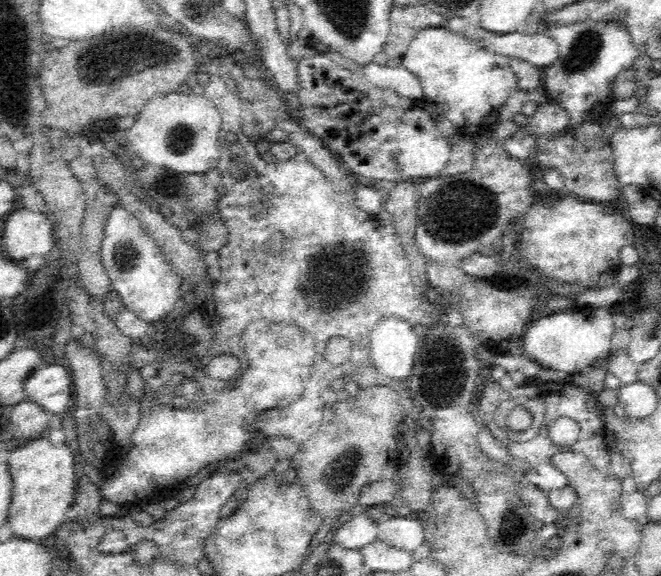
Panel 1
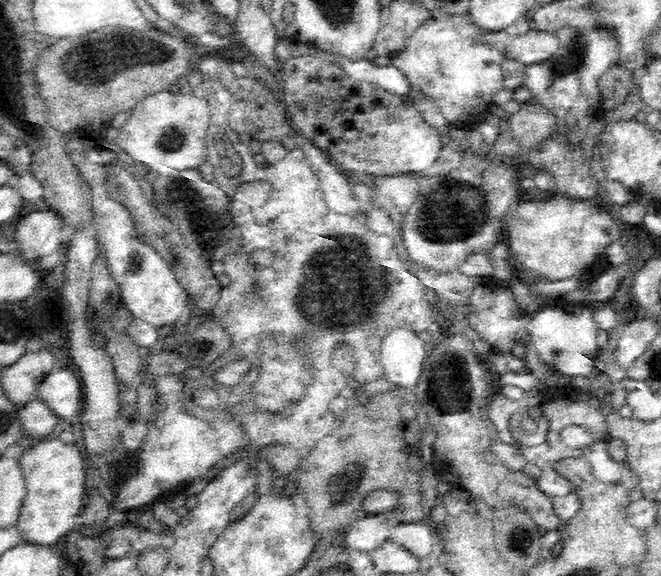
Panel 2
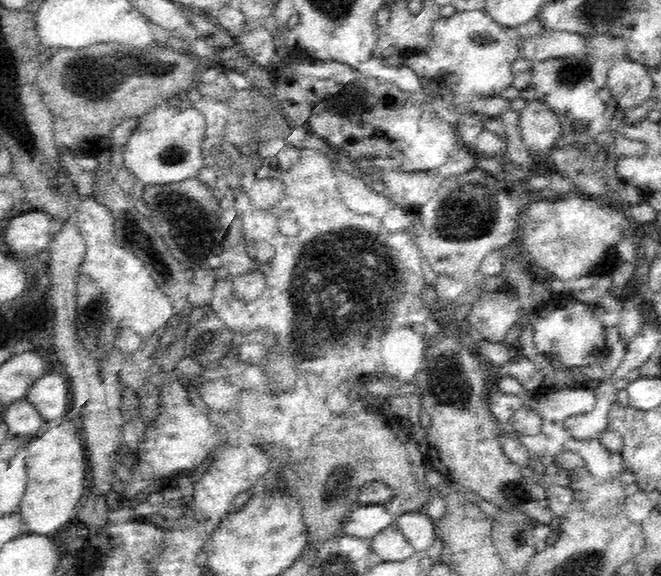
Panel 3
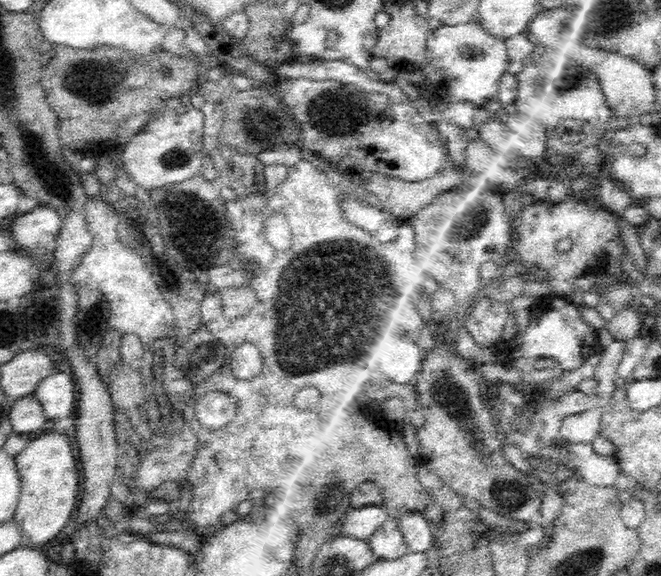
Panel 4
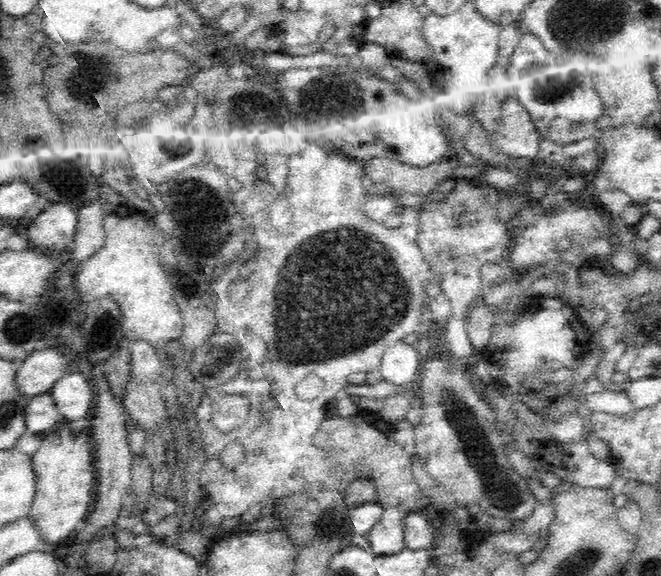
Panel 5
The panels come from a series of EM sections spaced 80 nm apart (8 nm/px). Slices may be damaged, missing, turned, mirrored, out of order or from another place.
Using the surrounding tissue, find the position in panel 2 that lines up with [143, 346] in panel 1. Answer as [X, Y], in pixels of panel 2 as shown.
[151, 350]

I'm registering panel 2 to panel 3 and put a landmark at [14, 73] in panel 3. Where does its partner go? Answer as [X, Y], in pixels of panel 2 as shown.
[12, 62]

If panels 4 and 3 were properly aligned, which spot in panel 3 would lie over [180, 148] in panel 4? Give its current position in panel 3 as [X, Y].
[177, 149]

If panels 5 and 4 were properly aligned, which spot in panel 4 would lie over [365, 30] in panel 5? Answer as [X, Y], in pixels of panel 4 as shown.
[371, 42]

